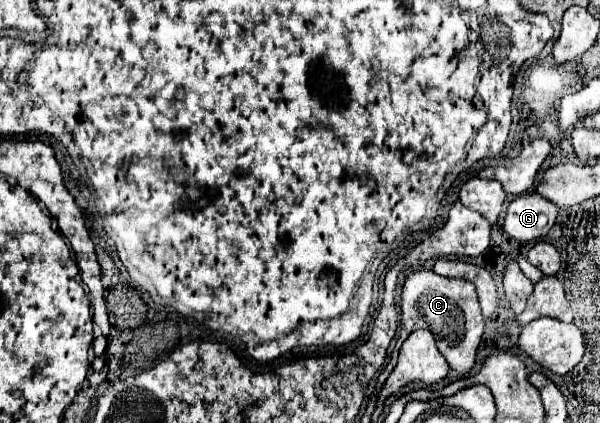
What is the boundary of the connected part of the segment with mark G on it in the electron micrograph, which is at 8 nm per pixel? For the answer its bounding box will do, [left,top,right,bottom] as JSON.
[504,193,558,243]

